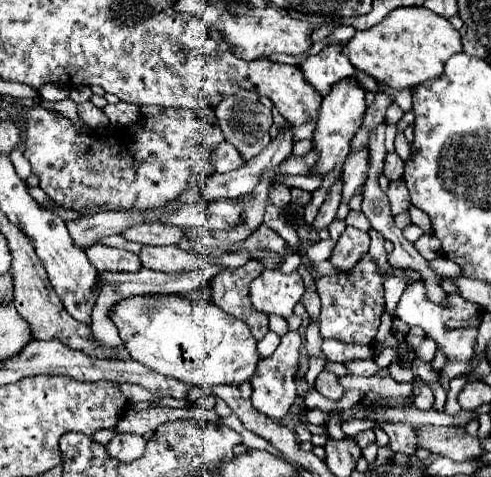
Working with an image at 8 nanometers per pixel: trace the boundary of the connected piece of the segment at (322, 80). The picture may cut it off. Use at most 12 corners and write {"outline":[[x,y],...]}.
{"outline":[[329,44],[301,68],[323,98],[355,78],[343,44]]}

